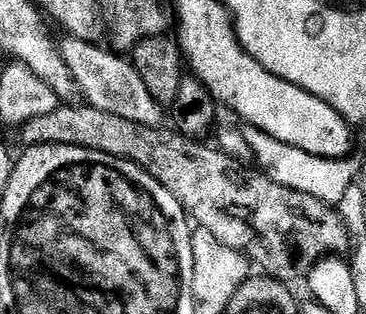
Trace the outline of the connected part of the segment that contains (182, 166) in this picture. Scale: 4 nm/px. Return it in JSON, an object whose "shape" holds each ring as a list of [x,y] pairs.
{"shape":[[[59,105],[55,113],[47,117],[35,117],[35,121],[25,124],[19,133],[22,141],[25,142],[24,146],[26,148],[43,145],[86,147],[139,165],[148,175],[155,177],[155,181],[159,181],[159,185],[163,185],[163,189],[167,189],[167,193],[171,193],[175,201],[179,201],[181,211],[188,215],[197,227],[207,229],[212,236],[223,241],[223,245],[243,253],[254,268],[262,267],[265,270],[262,272],[266,276],[282,281],[304,280],[314,264],[321,259],[341,257],[350,250],[349,231],[336,206],[329,206],[315,197],[296,192],[295,189],[285,188],[262,174],[260,170],[248,171],[247,168],[240,167],[237,164],[240,162],[227,155],[225,151],[216,146],[215,148],[204,147],[204,142],[189,138],[176,130],[165,131],[166,129],[161,127],[144,127],[136,124],[135,121],[123,120],[90,105],[69,106],[73,105]]]}

